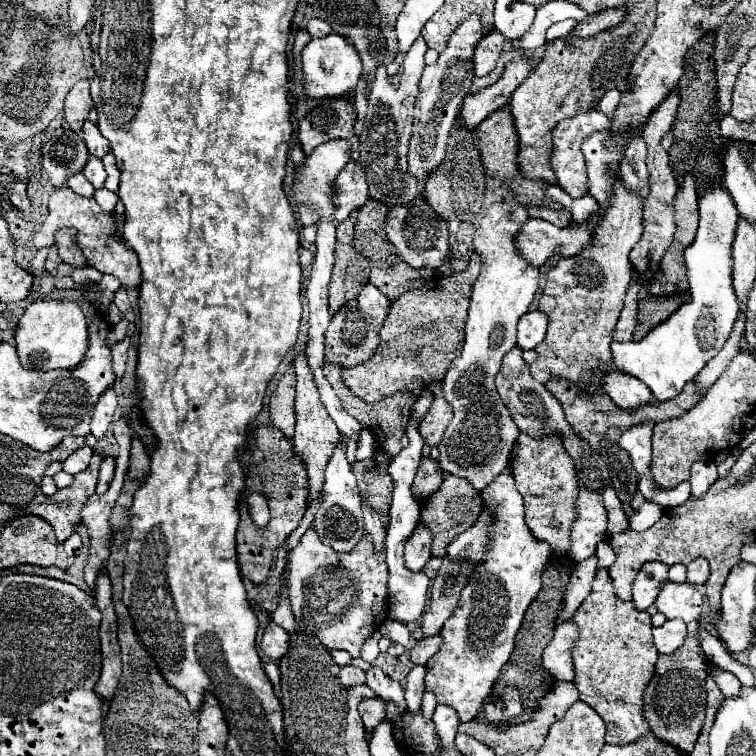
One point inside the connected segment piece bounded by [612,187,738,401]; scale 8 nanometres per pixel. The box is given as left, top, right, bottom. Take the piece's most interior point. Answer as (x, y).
(673, 353)

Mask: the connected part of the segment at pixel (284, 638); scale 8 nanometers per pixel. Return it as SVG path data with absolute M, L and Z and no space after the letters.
M270 621L266 625L266 629L264 629L260 649L270 659L280 659L286 653L286 649L288 649L288 633L280 625L276 625L274 621Z

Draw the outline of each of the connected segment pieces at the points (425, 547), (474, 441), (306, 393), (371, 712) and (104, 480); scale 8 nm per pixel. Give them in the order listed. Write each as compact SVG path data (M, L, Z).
M418 525L418 531L408 539L408 543L404 547L406 569L410 569L414 573L424 569L426 561L430 559L430 543L432 543L430 531L426 531L424 525Z
M494 203L474 233L474 251L482 259L482 271L472 289L460 359L452 361L444 377L444 397L454 407L454 419L438 445L438 459L446 473L466 477L478 491L486 489L508 467L510 447L520 433L496 391L494 377L500 371L502 357L516 347L516 323L528 311L538 289L538 269L530 267L514 247L514 235L530 217L527 209Z
M298 355L294 359L294 371L298 385L296 385L296 433L294 433L294 453L302 459L306 471L308 471L308 501L314 503L320 497L322 491L322 483L324 483L324 469L326 463L330 461L330 455L334 453L334 447L338 447L340 441L340 431L336 427L336 423L332 421L332 417L328 415L328 411L324 409L320 397L318 397L318 389L314 387L314 379L312 373L306 365L306 357Z
M364 699L358 709L366 729L374 729L380 721L386 719L386 703L382 699Z
M108 455L106 459L102 459L102 463L100 463L100 481L98 481L98 485L96 485L96 493L104 493L104 491L108 489L110 481L112 481L112 477L114 477L114 467L116 467L114 457Z

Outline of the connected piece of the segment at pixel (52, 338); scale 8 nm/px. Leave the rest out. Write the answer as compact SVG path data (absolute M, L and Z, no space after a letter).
M34 301L26 307L24 315L20 317L14 339L24 369L72 369L84 359L86 353L86 317L82 309L72 301Z

